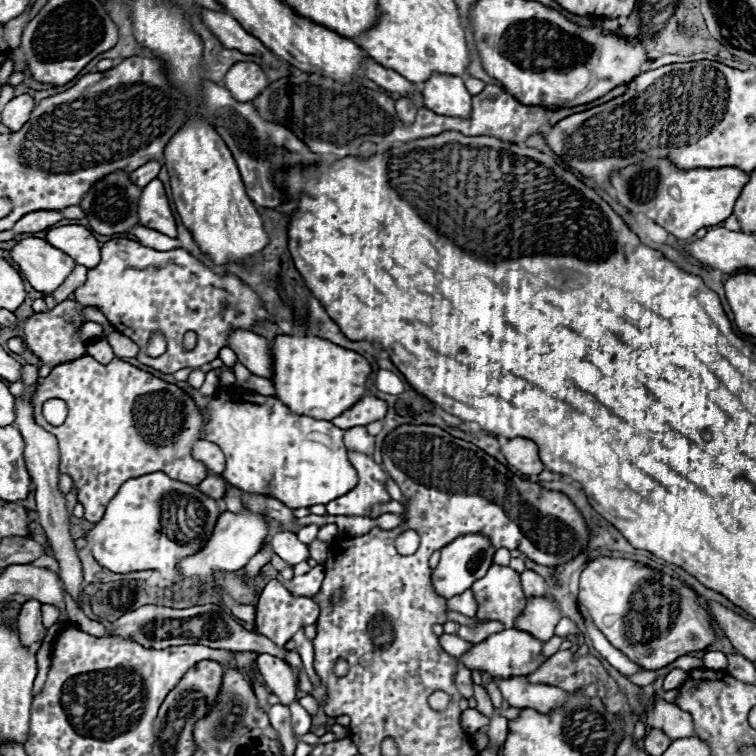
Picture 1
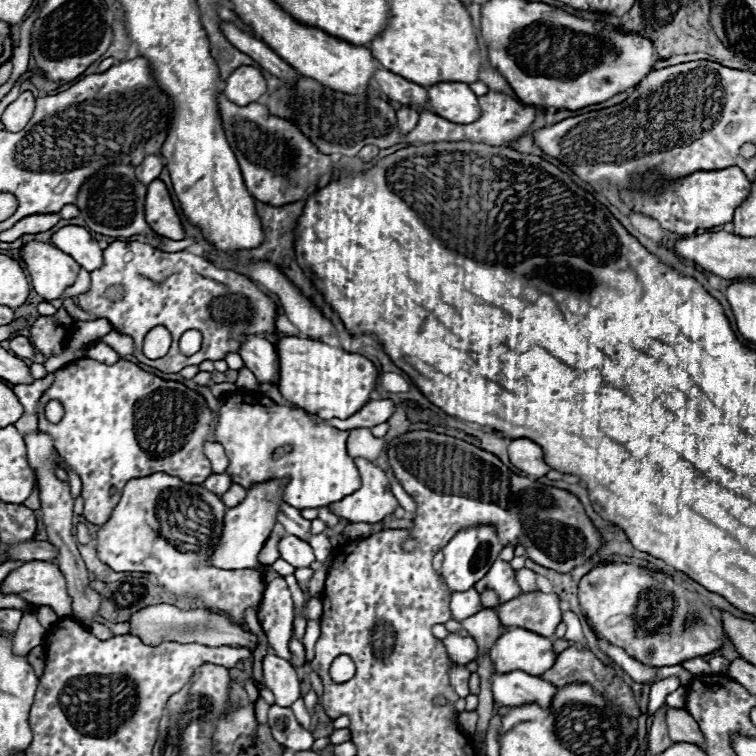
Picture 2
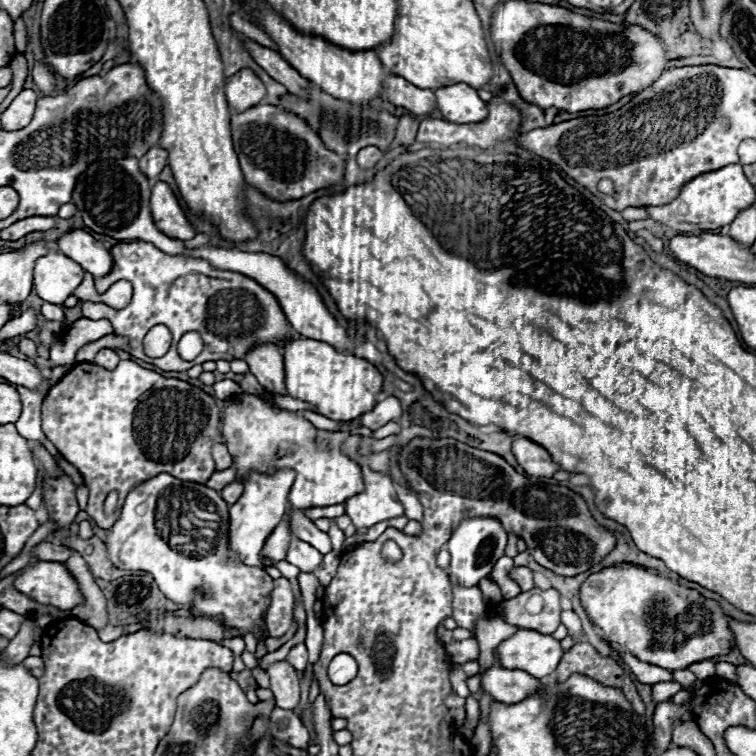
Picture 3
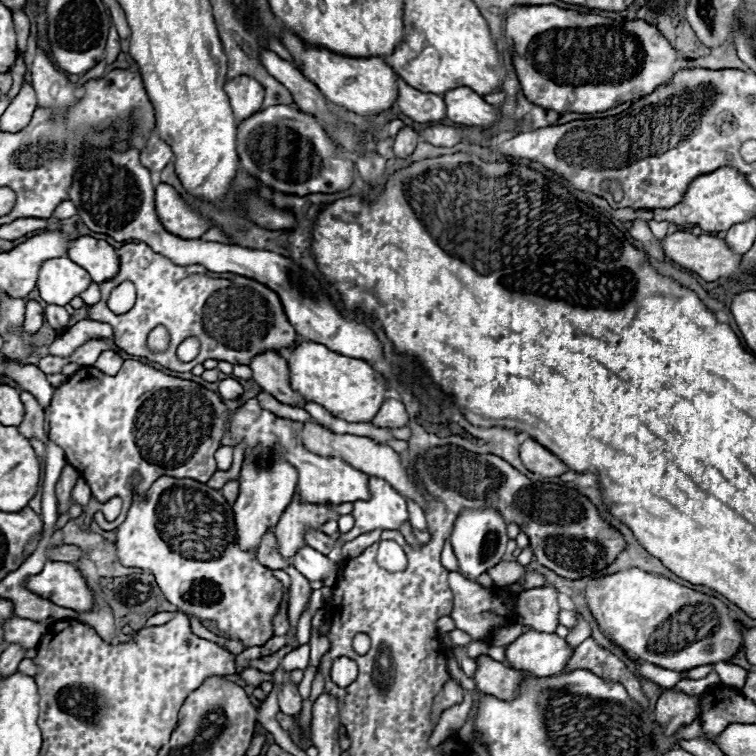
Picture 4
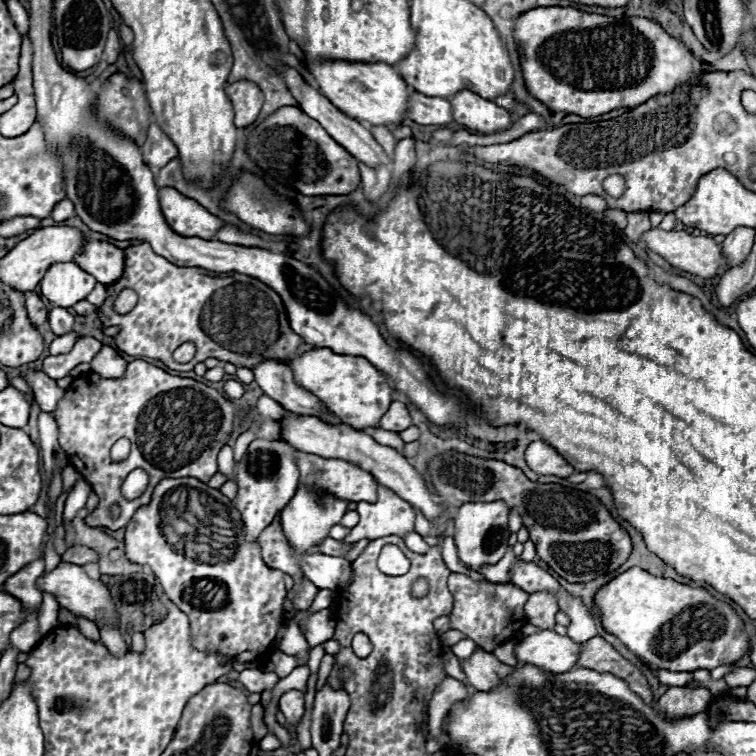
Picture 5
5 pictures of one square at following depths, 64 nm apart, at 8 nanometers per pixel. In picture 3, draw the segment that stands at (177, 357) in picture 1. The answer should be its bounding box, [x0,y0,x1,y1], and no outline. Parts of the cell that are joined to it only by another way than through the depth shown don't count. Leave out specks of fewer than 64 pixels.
[82,242,292,372]

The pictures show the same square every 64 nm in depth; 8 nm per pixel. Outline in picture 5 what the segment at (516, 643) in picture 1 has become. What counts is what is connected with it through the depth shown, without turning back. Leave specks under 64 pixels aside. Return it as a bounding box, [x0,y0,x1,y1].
[516,630,584,674]

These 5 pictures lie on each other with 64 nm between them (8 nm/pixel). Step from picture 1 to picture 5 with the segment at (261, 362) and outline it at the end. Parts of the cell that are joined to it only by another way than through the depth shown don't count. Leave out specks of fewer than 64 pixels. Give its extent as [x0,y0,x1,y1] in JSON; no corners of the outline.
[254,360,328,416]

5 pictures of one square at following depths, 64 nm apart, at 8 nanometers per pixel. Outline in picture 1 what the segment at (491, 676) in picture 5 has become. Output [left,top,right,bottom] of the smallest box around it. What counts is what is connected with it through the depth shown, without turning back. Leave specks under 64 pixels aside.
[496,676,568,712]

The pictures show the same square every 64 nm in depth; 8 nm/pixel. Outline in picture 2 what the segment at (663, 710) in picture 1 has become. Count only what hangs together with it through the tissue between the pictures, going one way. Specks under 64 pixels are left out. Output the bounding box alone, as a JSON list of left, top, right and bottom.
[666,708,706,750]

